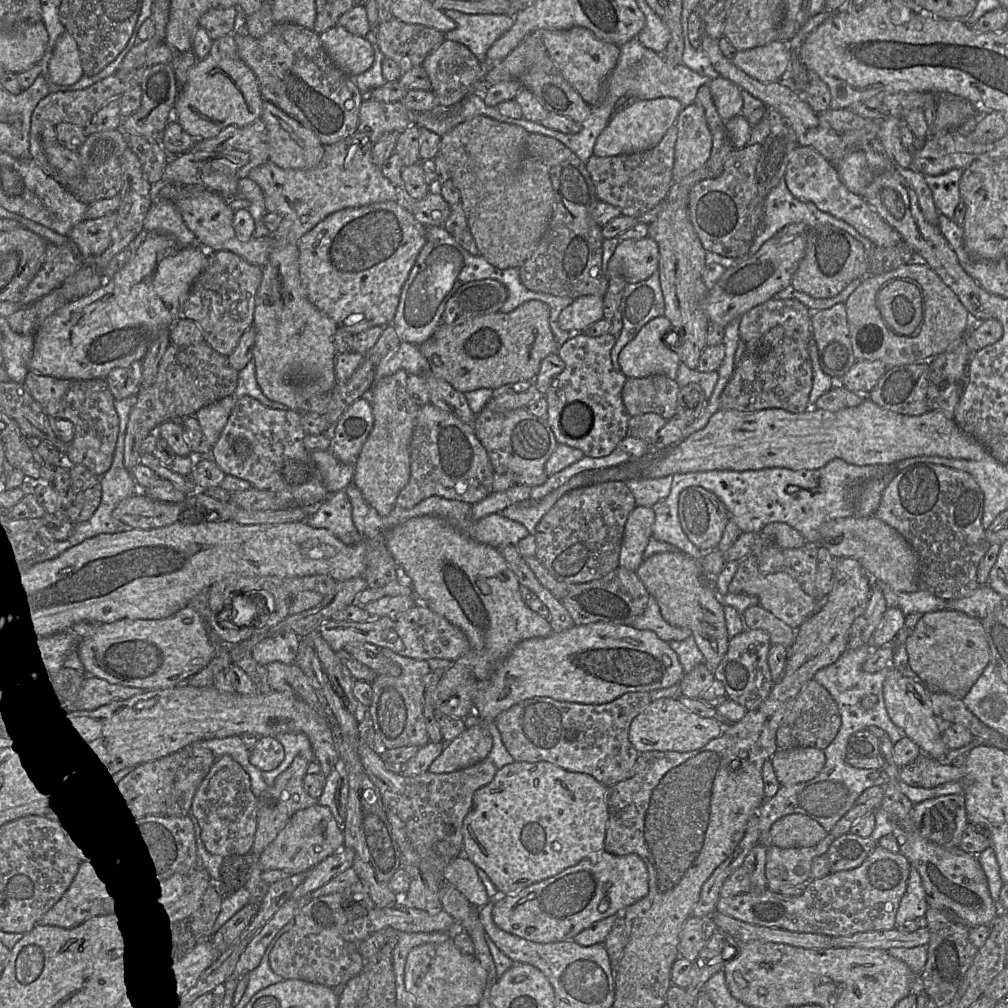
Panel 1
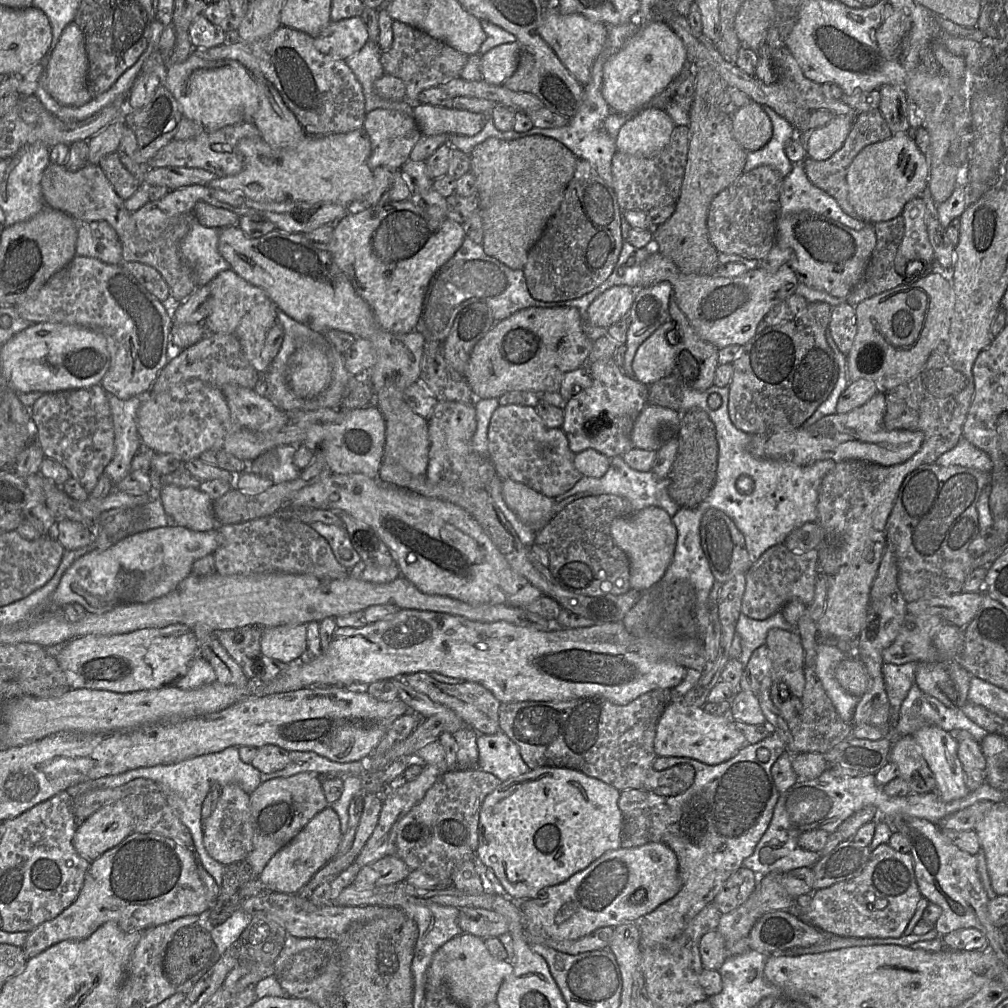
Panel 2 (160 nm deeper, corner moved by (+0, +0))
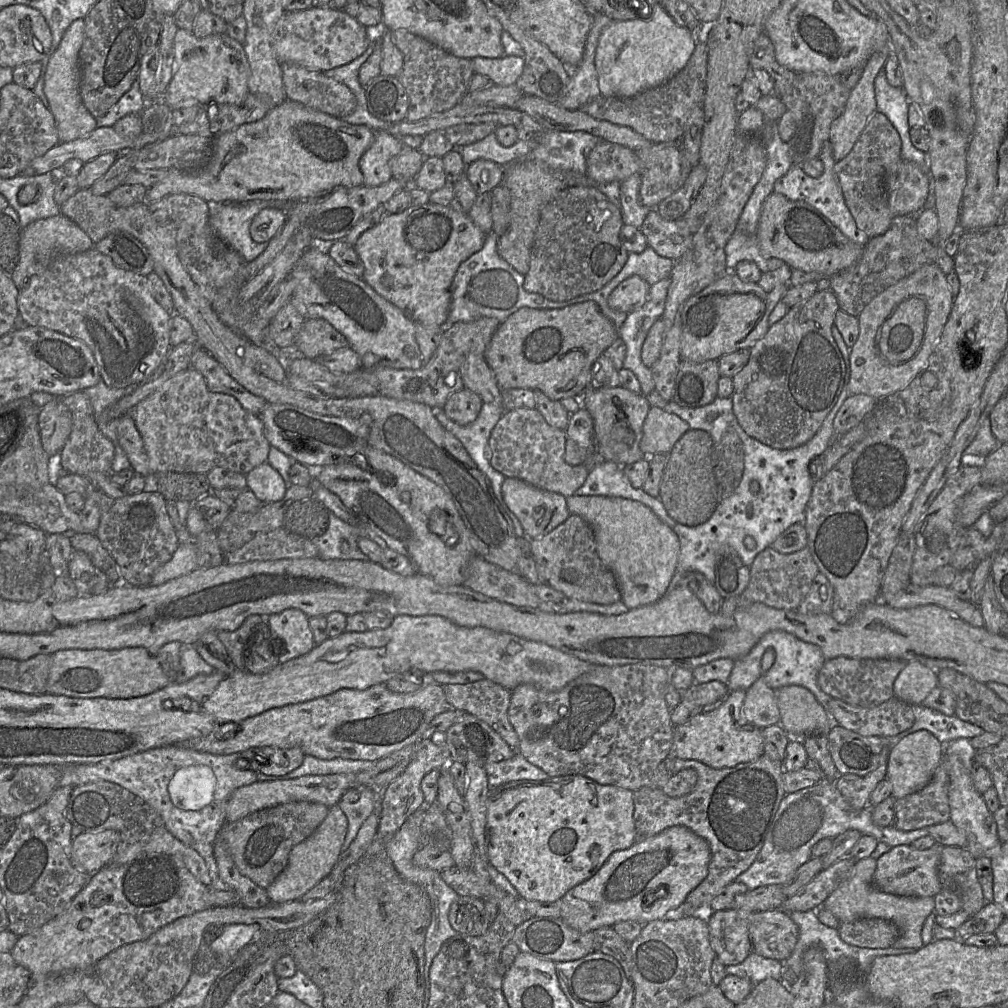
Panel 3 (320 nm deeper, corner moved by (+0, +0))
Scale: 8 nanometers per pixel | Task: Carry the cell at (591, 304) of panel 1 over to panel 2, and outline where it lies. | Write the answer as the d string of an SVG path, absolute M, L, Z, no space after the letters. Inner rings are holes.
M627 285L607 289L589 305L584 321L592 326L608 328L626 318L634 300L635 290Z

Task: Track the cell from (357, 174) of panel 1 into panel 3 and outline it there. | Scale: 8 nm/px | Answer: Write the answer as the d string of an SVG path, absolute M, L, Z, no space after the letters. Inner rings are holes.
M286 100L281 105L271 109L261 120L245 123L239 127L215 136L212 148L212 156L208 163L197 171L170 170L170 174L146 192L145 202L151 204L166 196L185 193L196 195L211 204L225 204L229 202L248 202L252 200L282 200L297 202L301 199L311 199L326 194L336 188L359 187L363 185L363 174L359 167L359 160L374 140L375 132L364 125L352 125L342 119L335 118L320 111L308 108L300 103Z

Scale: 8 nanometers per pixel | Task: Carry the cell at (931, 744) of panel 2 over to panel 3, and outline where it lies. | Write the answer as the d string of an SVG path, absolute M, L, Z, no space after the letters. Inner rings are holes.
M959 738L943 744L943 757L946 760L946 770L950 779L948 792L950 820L966 837L965 848L974 858L991 858L998 853L1001 841L993 814L972 782L971 770L975 754L976 749L971 745L970 739Z

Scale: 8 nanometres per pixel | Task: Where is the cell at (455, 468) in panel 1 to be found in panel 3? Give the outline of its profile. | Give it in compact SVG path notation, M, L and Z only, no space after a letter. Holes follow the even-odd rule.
M464 388L449 396L443 411L450 420L466 426L476 420L483 403L478 394Z

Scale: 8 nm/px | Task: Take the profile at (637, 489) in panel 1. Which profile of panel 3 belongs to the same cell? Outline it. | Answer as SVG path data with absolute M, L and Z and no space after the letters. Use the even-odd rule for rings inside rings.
M612 461L592 465L584 484L574 495L621 497L638 501L650 508L668 527L673 529L676 524L659 498L648 495L642 488L634 488L621 465Z

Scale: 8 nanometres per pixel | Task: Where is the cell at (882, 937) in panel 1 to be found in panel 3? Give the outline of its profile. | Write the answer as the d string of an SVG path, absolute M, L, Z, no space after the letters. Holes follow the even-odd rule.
M779 908L751 913L749 935L753 952L784 962L794 950L799 929L790 914Z

